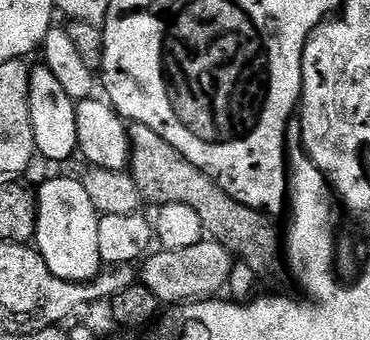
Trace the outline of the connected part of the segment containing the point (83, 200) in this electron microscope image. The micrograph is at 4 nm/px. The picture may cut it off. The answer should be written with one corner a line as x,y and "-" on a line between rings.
78,177
51,178
37,190
33,246
49,264
53,276
70,282
91,282
104,269
97,237
100,217

